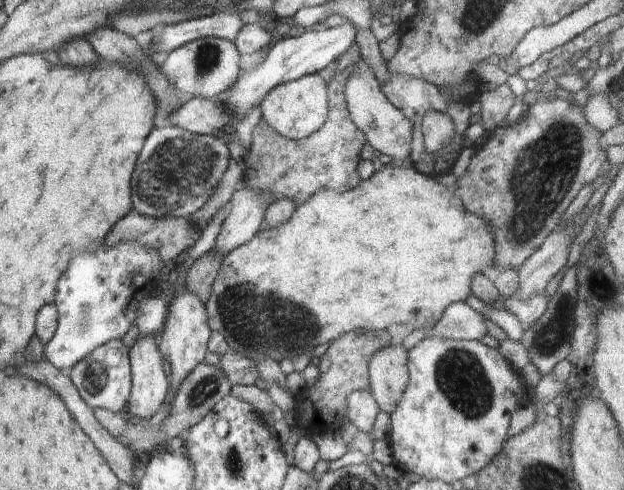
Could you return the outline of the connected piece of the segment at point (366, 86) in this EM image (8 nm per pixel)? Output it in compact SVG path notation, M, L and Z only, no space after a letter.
M360 58L351 69L350 77L344 86L344 97L353 124L365 135L366 141L377 152L386 154L391 160L398 162L407 160L410 157L413 134L409 119L397 106L393 106L387 100L382 87L365 61Z

